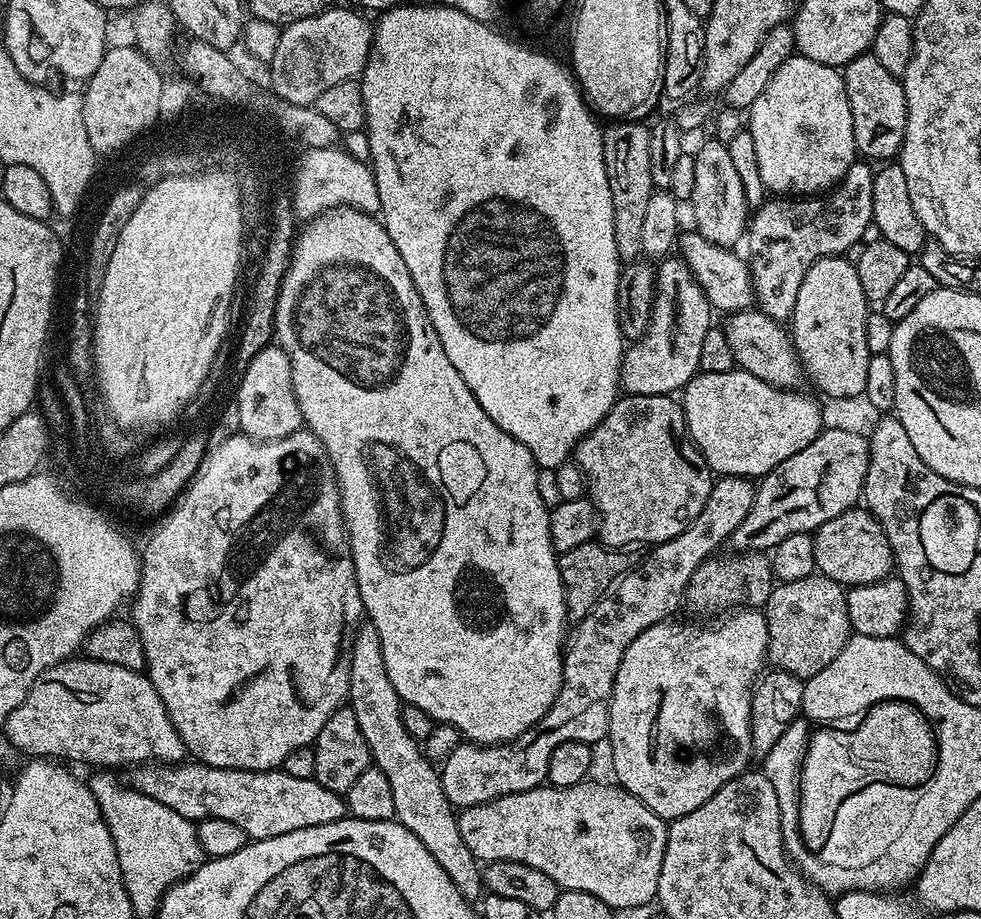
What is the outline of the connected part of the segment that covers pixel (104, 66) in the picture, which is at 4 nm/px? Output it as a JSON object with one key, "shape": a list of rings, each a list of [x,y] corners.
{"shape":[[[131,43],[117,44],[105,51],[98,70],[86,81],[83,89],[84,107],[88,134],[97,148],[114,148],[128,141],[132,133],[148,124],[156,113],[157,97],[166,81],[160,77],[155,63],[143,56]]]}

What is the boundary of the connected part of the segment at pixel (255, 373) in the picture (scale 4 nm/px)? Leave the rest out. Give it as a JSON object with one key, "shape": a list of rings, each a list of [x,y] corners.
{"shape":[[[267,346],[254,354],[254,358],[246,366],[245,373],[236,387],[234,403],[236,402],[236,420],[240,423],[239,431],[249,436],[251,440],[277,440],[286,438],[290,434],[301,431],[304,424],[304,415],[298,406],[298,398],[294,394],[292,381],[292,363],[290,358],[279,346]]]}

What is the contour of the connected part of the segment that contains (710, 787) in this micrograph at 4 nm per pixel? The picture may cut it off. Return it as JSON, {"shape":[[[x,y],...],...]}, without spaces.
{"shape":[[[736,610],[717,620],[720,620],[717,624],[708,624],[705,628],[699,628],[696,624],[672,624],[673,622],[650,626],[642,630],[642,634],[638,634],[638,638],[630,642],[630,646],[626,646],[622,654],[622,662],[618,666],[610,702],[610,722],[606,737],[606,744],[612,747],[612,768],[616,771],[614,780],[621,788],[637,796],[646,807],[654,810],[654,814],[658,814],[665,822],[690,814],[690,810],[698,810],[698,806],[702,806],[706,798],[710,798],[719,788],[726,786],[726,782],[730,782],[745,771],[749,767],[748,760],[753,759],[750,706],[752,690],[756,687],[758,677],[766,664],[768,627],[764,621],[764,613],[760,610]]]}

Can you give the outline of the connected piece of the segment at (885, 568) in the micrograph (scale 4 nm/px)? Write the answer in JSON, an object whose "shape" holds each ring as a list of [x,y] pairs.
{"shape":[[[857,506],[830,518],[814,533],[814,558],[816,572],[829,576],[834,582],[845,586],[873,584],[886,579],[893,571],[892,547],[882,526],[863,506]]]}

